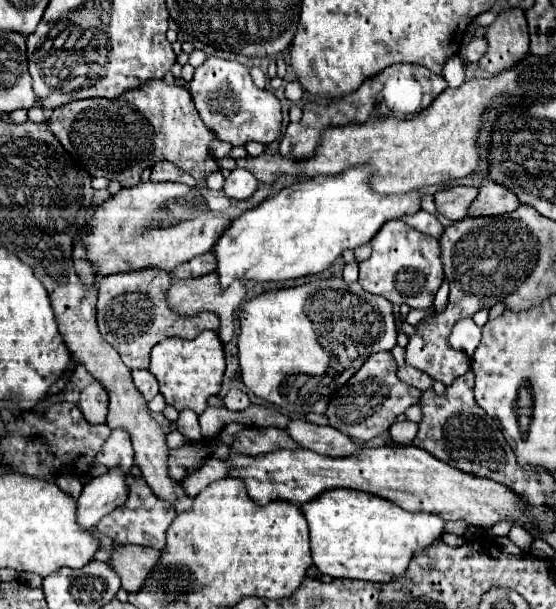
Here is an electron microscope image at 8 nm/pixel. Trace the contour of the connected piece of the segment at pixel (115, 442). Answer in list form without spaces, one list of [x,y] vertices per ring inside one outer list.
[[[121,428],[113,430],[107,442],[103,444],[103,450],[95,456],[95,464],[103,464],[107,468],[121,468],[123,472],[129,472],[133,466],[133,446]]]

